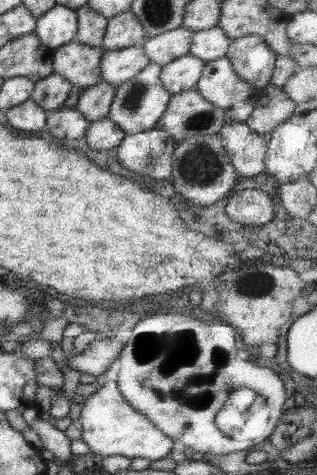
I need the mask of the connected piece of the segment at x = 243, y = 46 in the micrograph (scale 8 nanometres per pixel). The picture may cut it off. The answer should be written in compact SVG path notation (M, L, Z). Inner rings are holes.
M244 35L231 41L225 58L242 81L262 90L270 82L277 56L256 35Z

